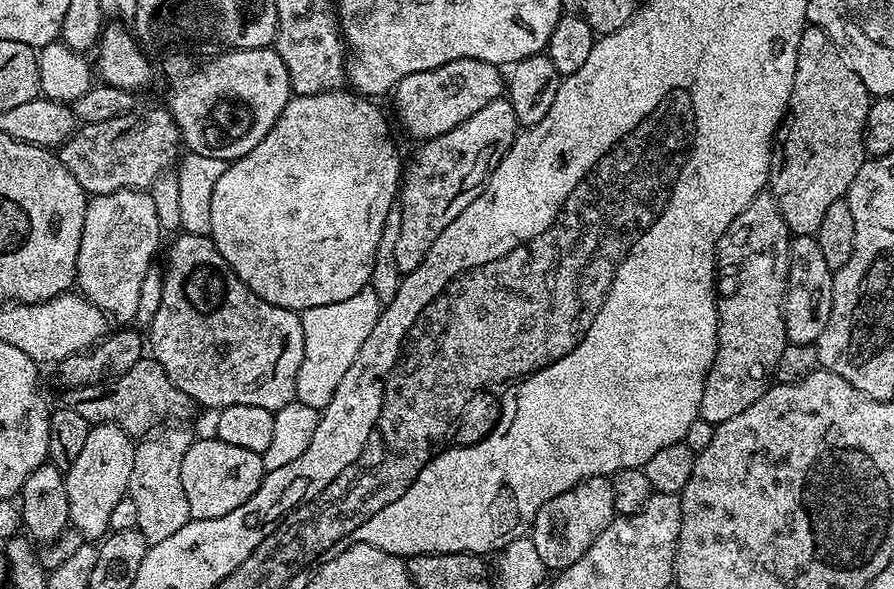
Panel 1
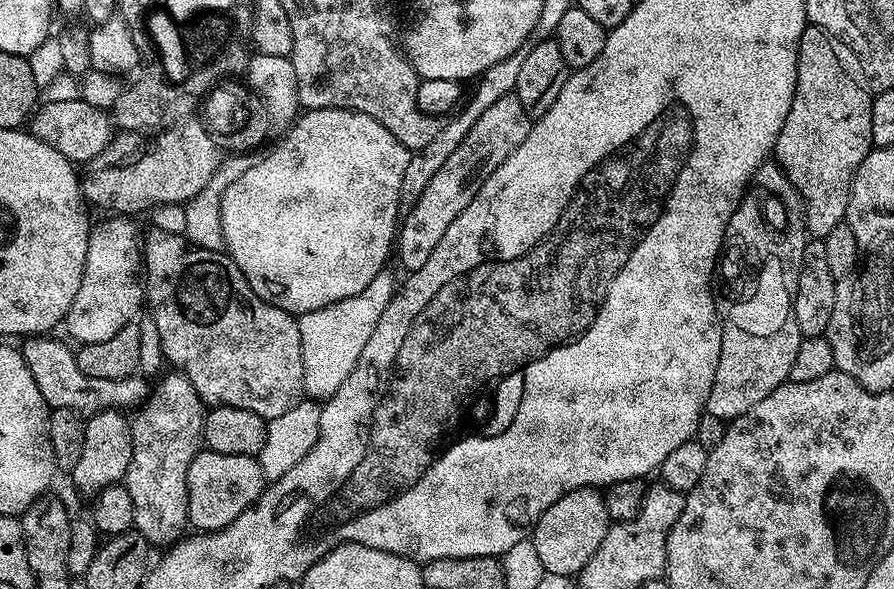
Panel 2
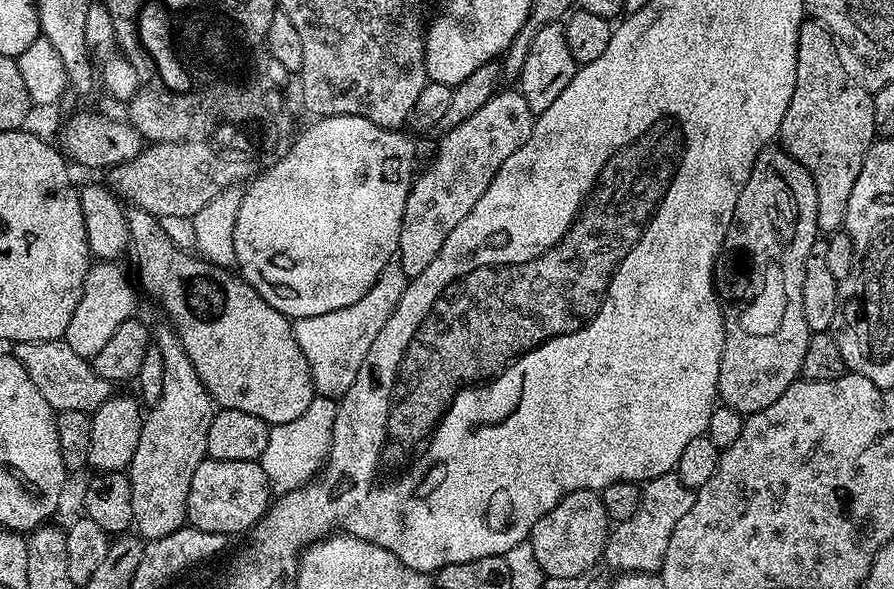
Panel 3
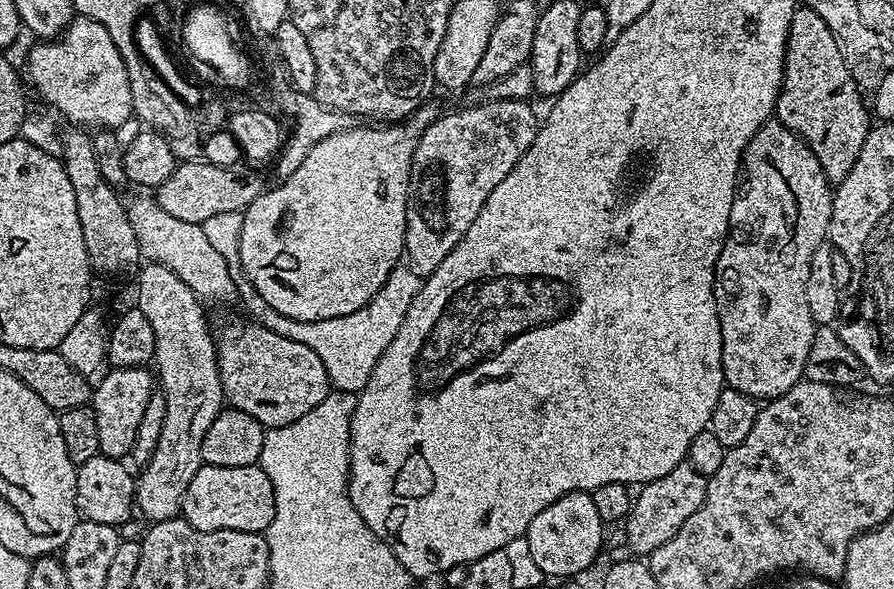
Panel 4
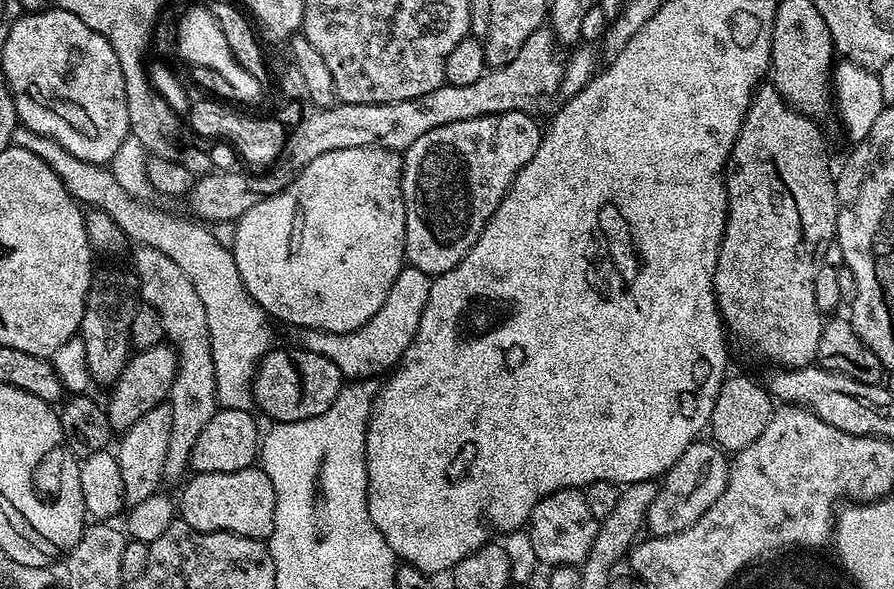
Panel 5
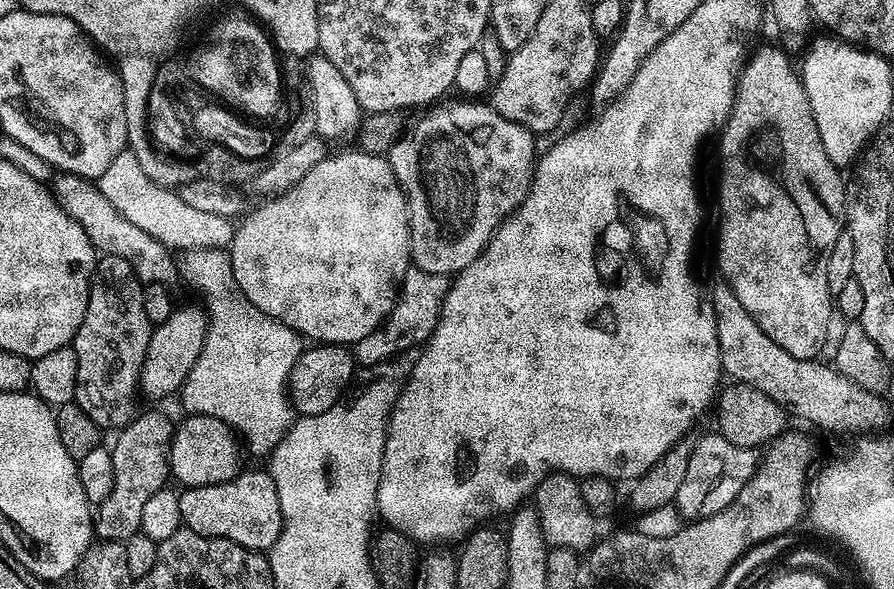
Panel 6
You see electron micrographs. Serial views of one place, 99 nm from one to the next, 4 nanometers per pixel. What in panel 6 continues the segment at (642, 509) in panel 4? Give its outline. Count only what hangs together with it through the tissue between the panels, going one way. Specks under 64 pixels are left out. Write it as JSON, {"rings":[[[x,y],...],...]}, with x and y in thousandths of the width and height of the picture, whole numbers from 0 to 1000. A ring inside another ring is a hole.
{"rings":[[[804,737],[785,742],[780,754],[773,756],[773,764],[772,784],[767,789],[767,812],[754,851],[760,881],[765,886],[789,883],[812,866],[812,859],[826,846],[830,825],[839,818],[848,786],[847,762],[821,757],[821,750],[812,750],[812,744]]]}

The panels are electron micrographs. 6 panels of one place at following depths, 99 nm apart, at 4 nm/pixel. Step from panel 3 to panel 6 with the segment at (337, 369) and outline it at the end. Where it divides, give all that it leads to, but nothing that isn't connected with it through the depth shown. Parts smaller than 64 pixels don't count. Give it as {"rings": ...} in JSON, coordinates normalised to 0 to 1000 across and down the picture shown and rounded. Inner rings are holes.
{"rings":[[[457,452],[447,482],[443,516],[425,555],[419,557],[409,574],[396,587],[396,611],[399,620],[430,618],[444,599],[465,594],[483,572],[494,526],[494,513],[501,497],[502,470],[481,465],[477,458]]]}

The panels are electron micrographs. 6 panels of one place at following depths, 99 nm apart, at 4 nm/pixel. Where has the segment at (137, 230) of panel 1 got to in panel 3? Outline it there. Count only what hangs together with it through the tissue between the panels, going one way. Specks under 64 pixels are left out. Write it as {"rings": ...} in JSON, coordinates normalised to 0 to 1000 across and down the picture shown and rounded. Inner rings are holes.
{"rings":[[[107,445],[100,453],[94,480],[94,497],[87,513],[83,533],[78,538],[78,553],[74,553],[70,577],[92,610],[102,613],[104,604],[123,581],[123,567],[136,553],[136,547],[149,542],[152,523],[153,484],[143,470],[143,462],[134,445]]]}

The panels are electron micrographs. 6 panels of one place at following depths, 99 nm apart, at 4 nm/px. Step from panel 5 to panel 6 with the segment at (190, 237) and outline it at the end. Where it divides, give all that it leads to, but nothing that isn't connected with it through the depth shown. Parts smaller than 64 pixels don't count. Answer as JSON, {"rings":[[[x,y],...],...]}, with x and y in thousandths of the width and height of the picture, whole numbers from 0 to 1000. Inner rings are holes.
{"rings":[[[211,421],[200,436],[199,462],[204,475],[206,469],[213,487],[224,494],[233,538],[233,569],[228,572],[226,601],[206,645],[199,677],[206,684],[207,701],[238,706],[253,716],[270,742],[277,740],[276,766],[279,761],[284,772],[299,776],[329,718],[329,694],[322,677],[320,654],[327,623],[341,594],[341,579],[334,564],[330,564],[313,543],[302,540],[302,533],[289,526],[289,520],[284,520],[284,513],[280,513],[280,506],[271,499],[262,472],[260,436],[252,423]]]}

